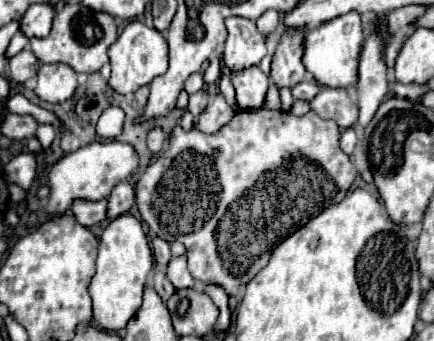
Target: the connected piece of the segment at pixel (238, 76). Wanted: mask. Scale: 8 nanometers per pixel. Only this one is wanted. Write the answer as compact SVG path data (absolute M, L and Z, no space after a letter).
M247 67L231 73L231 83L237 91L241 109L259 109L265 101L269 79L259 67Z

